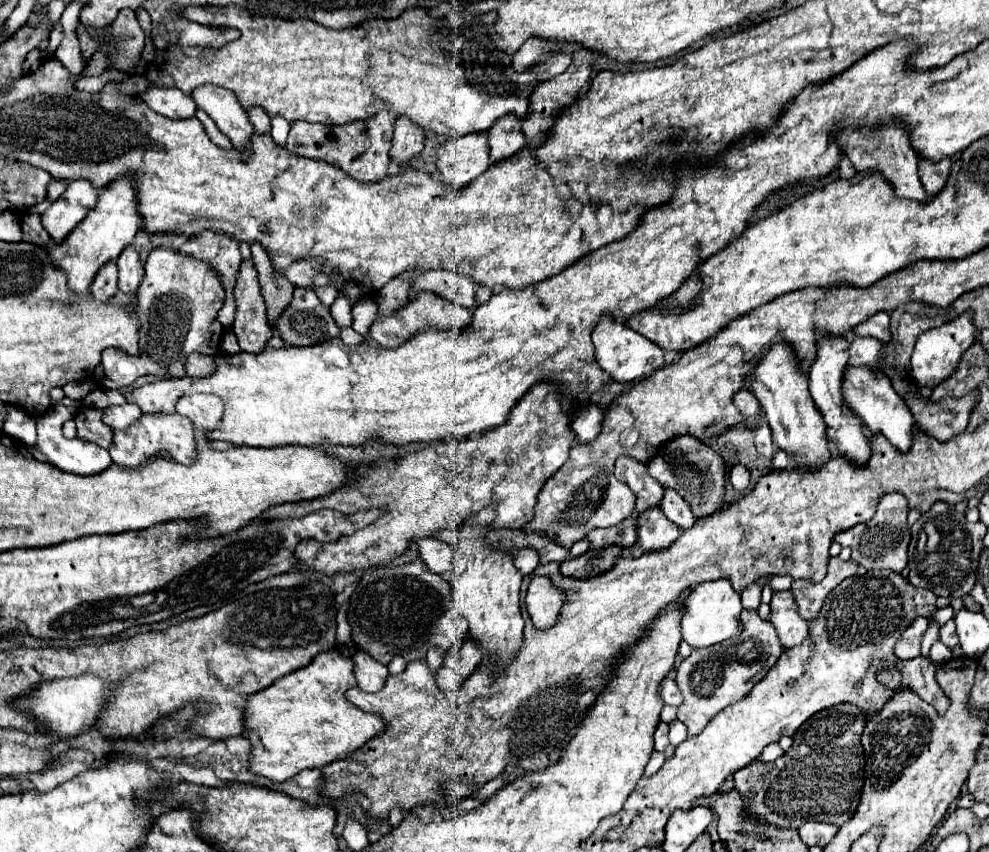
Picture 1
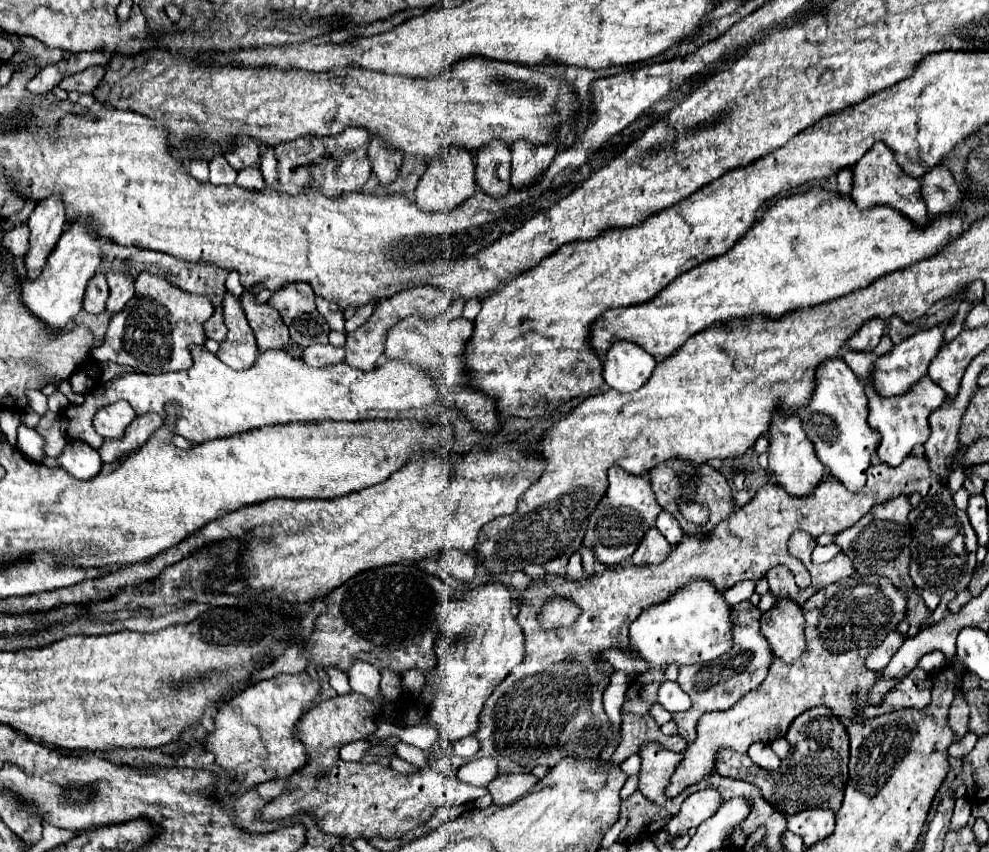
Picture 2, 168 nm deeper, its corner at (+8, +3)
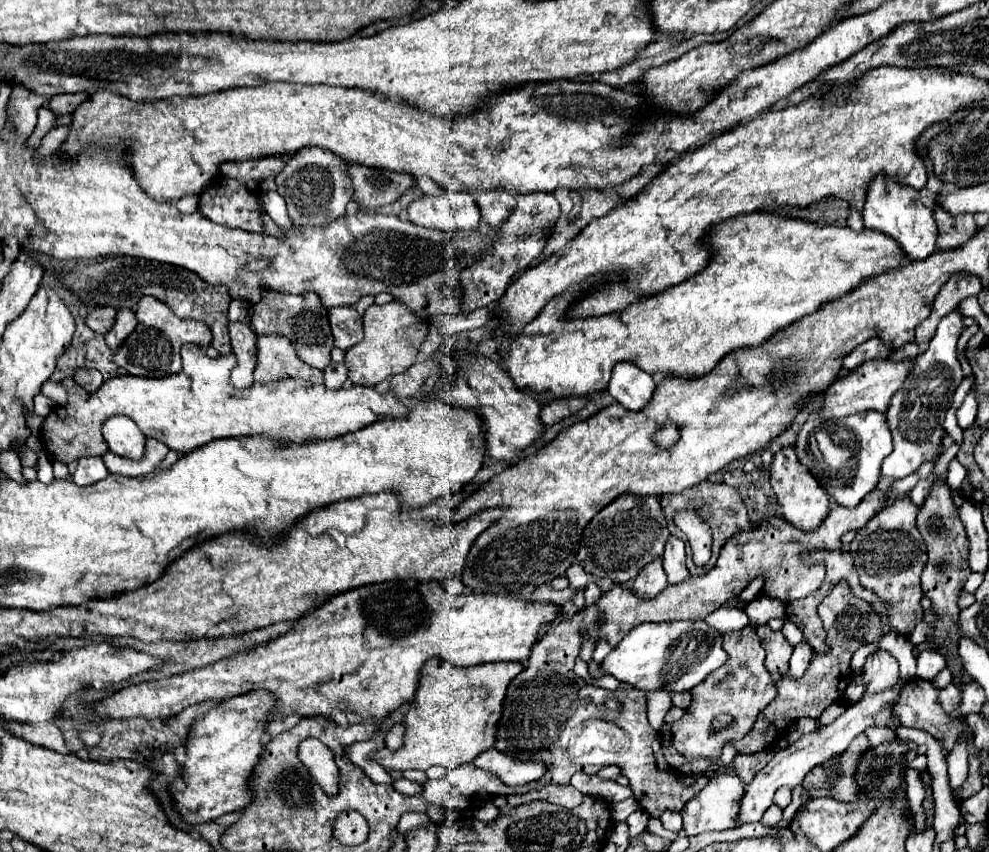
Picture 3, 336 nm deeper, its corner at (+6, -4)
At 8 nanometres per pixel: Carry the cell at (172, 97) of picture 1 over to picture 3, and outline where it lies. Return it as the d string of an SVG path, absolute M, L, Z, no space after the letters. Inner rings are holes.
M186 195L182 199L176 201L176 207L182 211L182 213L194 213L198 209L198 195Z

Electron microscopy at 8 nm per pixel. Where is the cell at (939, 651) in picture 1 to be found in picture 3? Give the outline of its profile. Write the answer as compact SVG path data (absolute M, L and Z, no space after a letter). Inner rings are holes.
M934 649L922 651L916 661L918 661L916 675L922 677L922 679L928 679L928 681L932 681L936 677L936 673L940 673L946 667L944 657L938 651L934 651Z

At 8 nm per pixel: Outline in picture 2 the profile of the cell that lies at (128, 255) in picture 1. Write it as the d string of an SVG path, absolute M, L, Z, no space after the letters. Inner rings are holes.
M108 272L106 280L110 286L110 298L106 302L106 310L110 314L118 314L124 310L126 302L134 296L134 282L122 272Z

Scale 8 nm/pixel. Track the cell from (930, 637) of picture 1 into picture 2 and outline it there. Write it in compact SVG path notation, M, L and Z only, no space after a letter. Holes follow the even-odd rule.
M908 496L894 498L892 502L884 502L878 508L874 506L860 522L856 522L852 528L846 528L836 536L836 544L840 544L842 552L854 562L856 572L860 576L870 576L878 574L888 578L898 590L904 592L908 604L906 604L906 620L910 624L908 636L916 636L920 632L920 624L928 618L928 608L912 588L912 580L908 576L908 566L910 566L910 524L908 524L908 514L912 506L908 502Z

